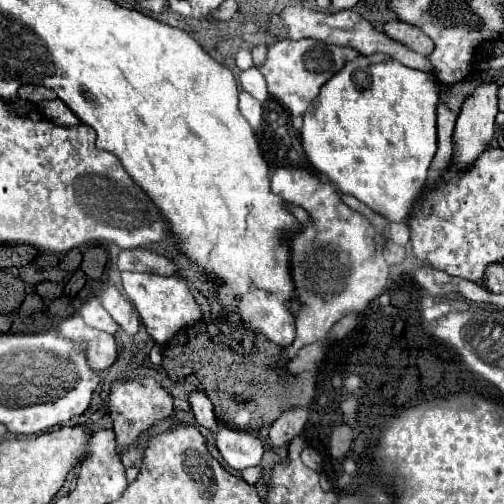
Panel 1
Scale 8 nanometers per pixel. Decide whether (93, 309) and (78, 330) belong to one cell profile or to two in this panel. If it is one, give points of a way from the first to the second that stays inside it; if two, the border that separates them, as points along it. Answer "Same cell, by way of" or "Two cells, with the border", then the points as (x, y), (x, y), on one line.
Two cells, with the border (80, 315), (82, 316), (82, 319), (86, 322), (86, 325), (89, 325), (90, 327), (95, 327), (100, 331), (105, 331), (106, 333), (115, 334)

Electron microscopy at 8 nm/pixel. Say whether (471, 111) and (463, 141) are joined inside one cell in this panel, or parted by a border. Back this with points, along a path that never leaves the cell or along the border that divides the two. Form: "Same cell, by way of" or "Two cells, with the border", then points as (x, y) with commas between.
Same cell, by way of (478, 127), (468, 143)

